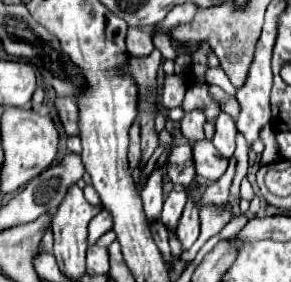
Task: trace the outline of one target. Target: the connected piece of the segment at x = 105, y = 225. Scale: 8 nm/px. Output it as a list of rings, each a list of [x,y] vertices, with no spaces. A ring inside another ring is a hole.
[[[101,210],[88,225],[88,246],[96,244],[97,240],[112,229],[112,217],[107,210]]]

